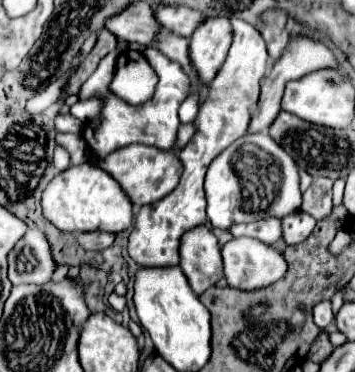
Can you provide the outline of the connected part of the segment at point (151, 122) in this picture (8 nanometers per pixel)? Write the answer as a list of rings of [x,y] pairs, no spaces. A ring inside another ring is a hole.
[[[147,47],[144,51],[144,56],[148,60],[149,64],[155,73],[159,75],[159,83],[157,83],[157,91],[153,95],[153,99],[149,99],[147,103],[139,105],[139,107],[133,107],[133,105],[127,105],[125,101],[121,101],[115,93],[109,91],[109,85],[111,85],[111,77],[115,73],[115,61],[117,61],[117,51],[111,51],[97,67],[97,71],[83,83],[81,87],[81,93],[79,97],[99,97],[103,99],[103,109],[101,113],[91,119],[89,123],[85,123],[83,127],[83,139],[87,141],[89,149],[91,149],[91,155],[93,155],[93,161],[91,165],[97,165],[97,161],[101,157],[107,157],[109,153],[113,153],[115,149],[121,149],[121,147],[127,147],[131,143],[141,143],[141,145],[153,145],[153,147],[159,147],[159,149],[173,149],[175,147],[175,141],[177,141],[177,129],[179,129],[179,105],[183,103],[183,99],[187,97],[189,89],[191,89],[191,83],[189,83],[189,77],[183,73],[183,69],[169,61],[165,55],[161,55],[157,49],[153,47]]]

